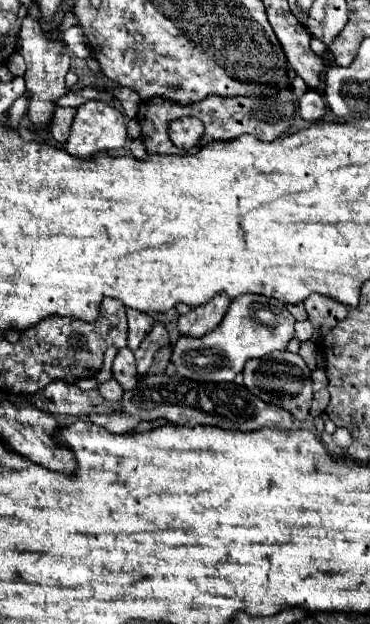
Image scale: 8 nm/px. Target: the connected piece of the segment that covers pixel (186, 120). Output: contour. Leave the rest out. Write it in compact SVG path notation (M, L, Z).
M183 117L169 125L169 137L177 147L195 147L204 135L204 125L195 117Z

